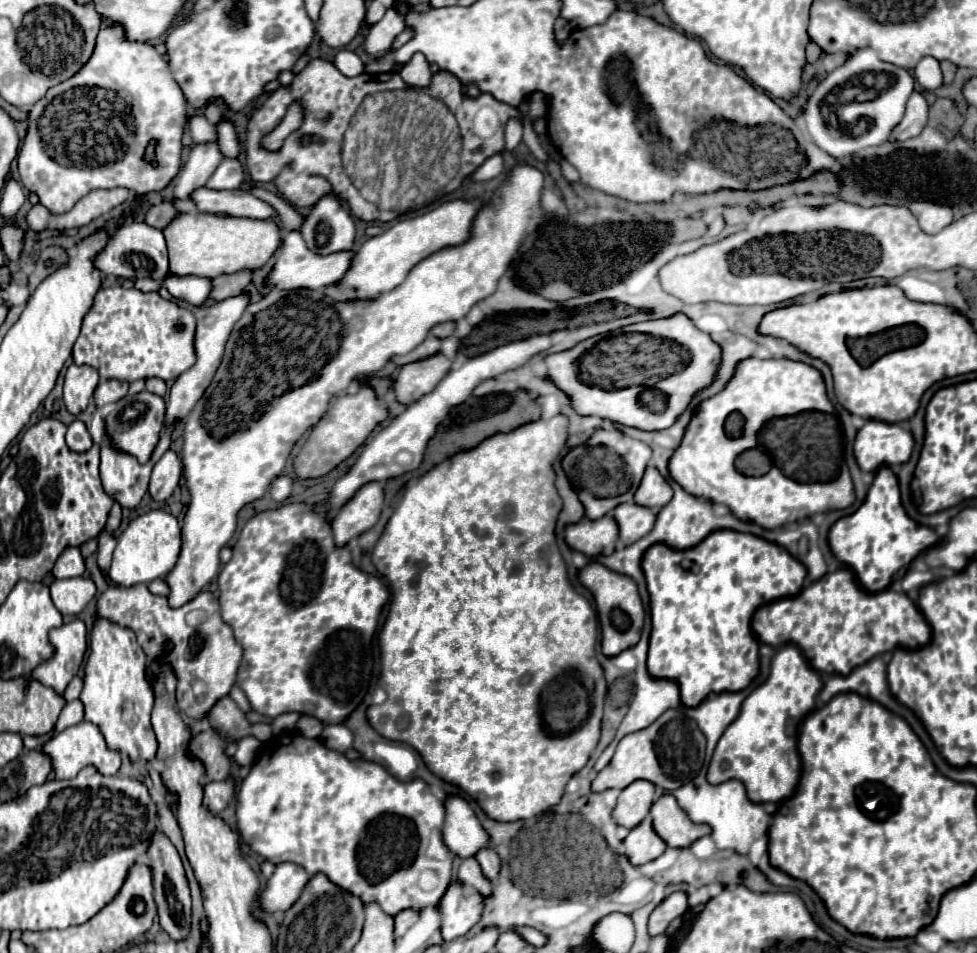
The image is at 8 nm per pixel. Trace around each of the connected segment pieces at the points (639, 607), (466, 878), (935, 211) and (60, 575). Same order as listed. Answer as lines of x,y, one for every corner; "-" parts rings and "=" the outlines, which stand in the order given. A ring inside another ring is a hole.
589,563
583,569
579,569
579,581
595,597
599,623
601,623
601,651
607,657
613,657
613,655
621,653
623,649
635,645
639,641
639,633
643,627
643,619
645,619
643,603
637,593
635,581
627,575
621,575
621,573
607,569
601,563
=
469,857
469,859
463,859
463,863
459,865
459,879
465,883
465,885
471,885
475,887
479,893
483,893
485,897
491,897
493,893
493,885
489,879
483,877
481,873
481,867
477,863
475,857
=
913,201
913,203
909,203
909,211
917,217
919,227
929,235
939,233
949,223
953,223
953,211
947,205
937,205
937,203
927,203
927,201
=
69,547
65,549
55,567
53,567
53,575
57,579
69,579
69,577
79,577
85,573
85,561
81,557
81,551
77,547

